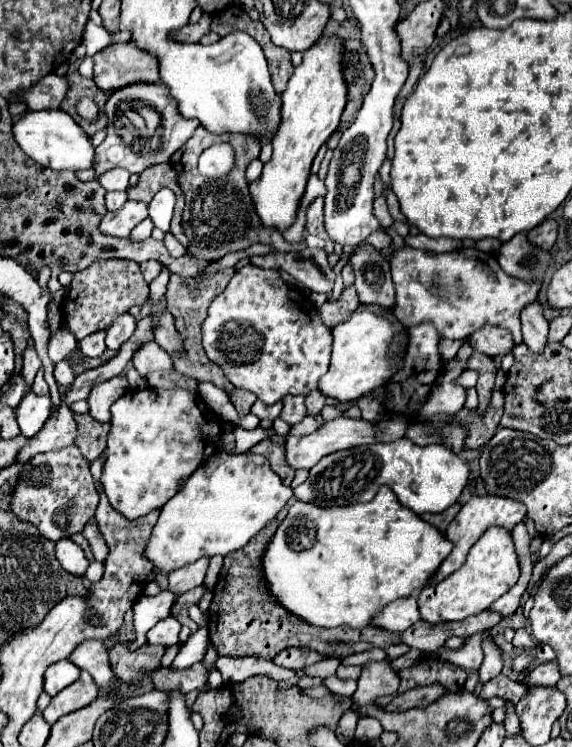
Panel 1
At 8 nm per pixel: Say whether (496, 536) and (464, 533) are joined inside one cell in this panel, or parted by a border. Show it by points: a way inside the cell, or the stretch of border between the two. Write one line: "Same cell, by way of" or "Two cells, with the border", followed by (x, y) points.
Two cells, with the border (430, 584), (439, 583), (448, 575), (460, 569), (466, 562), (470, 549), (491, 526), (502, 526), (512, 532)

